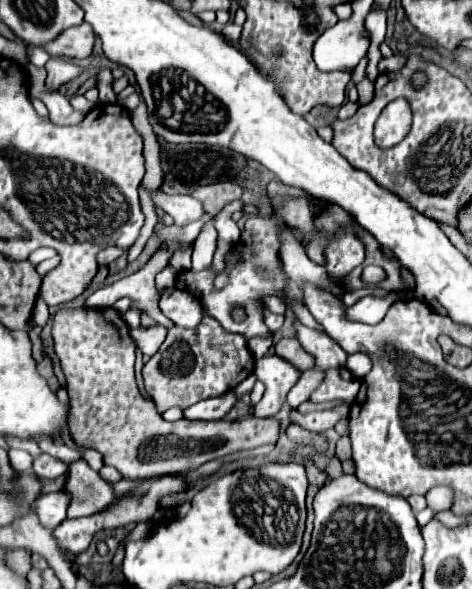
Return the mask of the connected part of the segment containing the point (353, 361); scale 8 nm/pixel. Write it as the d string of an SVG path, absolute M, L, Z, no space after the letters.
M355 353L355 355L349 355L347 359L347 369L355 377L365 377L365 373L369 373L371 367L373 367L373 361L365 353Z

